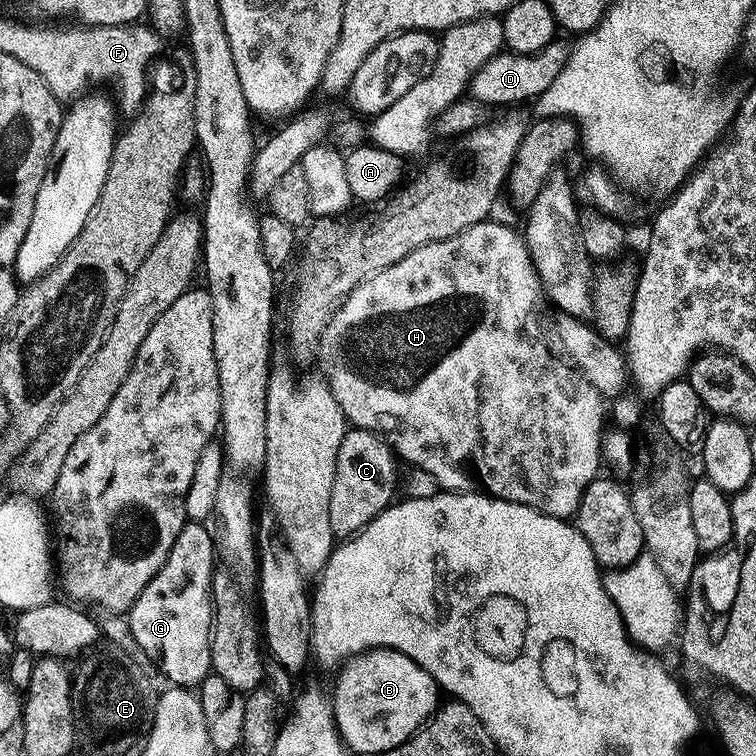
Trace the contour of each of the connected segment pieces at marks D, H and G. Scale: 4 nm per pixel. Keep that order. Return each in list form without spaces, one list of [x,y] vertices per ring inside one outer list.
[[[557,38],[550,41],[541,52],[535,52],[527,56],[507,50],[498,53],[482,70],[478,70],[470,85],[471,99],[478,103],[495,106],[495,104],[512,104],[508,106],[520,106],[527,100],[543,97],[544,91],[562,74],[562,66],[568,61],[569,45]]]
[[[485,222],[483,224],[475,224],[466,230],[462,230],[458,234],[454,234],[445,240],[435,240],[426,246],[422,246],[418,250],[414,250],[410,254],[406,254],[406,258],[402,258],[402,262],[394,262],[394,266],[390,266],[386,270],[382,270],[382,274],[374,274],[374,278],[370,278],[366,282],[362,282],[362,286],[358,286],[344,299],[342,306],[328,319],[328,324],[324,327],[320,334],[320,343],[318,345],[318,364],[322,369],[322,375],[332,388],[334,398],[338,402],[338,406],[342,410],[345,421],[353,428],[369,428],[372,432],[377,432],[392,447],[393,452],[401,461],[404,460],[413,469],[430,474],[436,479],[437,485],[441,489],[449,492],[483,492],[489,496],[497,496],[500,500],[509,500],[510,502],[518,502],[522,506],[530,506],[534,510],[538,510],[544,516],[553,516],[559,520],[568,520],[575,517],[576,512],[580,508],[580,503],[584,497],[584,492],[591,486],[601,475],[600,464],[602,468],[602,437],[606,431],[604,418],[606,422],[606,400],[601,396],[598,390],[594,390],[594,386],[590,386],[590,382],[586,382],[586,378],[582,373],[576,371],[571,363],[565,362],[559,355],[548,349],[548,340],[544,337],[544,304],[546,305],[546,297],[544,294],[544,282],[541,273],[538,271],[538,264],[532,261],[532,256],[528,253],[528,248],[524,245],[524,240],[512,228],[507,228],[504,224],[492,224],[493,222]]]
[[[188,522],[185,523],[184,529],[180,531],[180,534],[174,546],[170,550],[168,555],[168,561],[164,563],[162,570],[159,571],[153,580],[148,583],[147,589],[139,596],[136,600],[131,611],[126,614],[127,622],[130,626],[130,630],[133,632],[134,638],[138,642],[138,646],[145,651],[146,655],[149,656],[150,660],[154,662],[155,667],[160,667],[164,671],[164,676],[169,681],[167,682],[172,686],[179,686],[189,690],[195,689],[202,683],[206,677],[212,672],[212,638],[214,635],[214,577],[218,571],[218,544],[210,533],[204,529],[205,525],[200,522]]]

